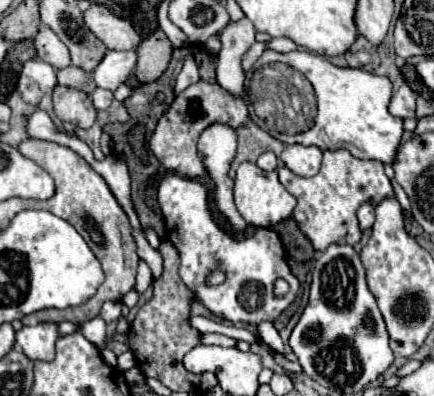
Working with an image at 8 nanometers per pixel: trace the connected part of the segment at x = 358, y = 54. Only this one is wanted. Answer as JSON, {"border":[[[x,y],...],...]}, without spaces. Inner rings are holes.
{"border":[[[358,35],[356,41],[350,45],[350,49],[346,51],[346,61],[350,67],[358,67],[364,71],[374,71],[380,63],[376,47],[362,35]]]}

